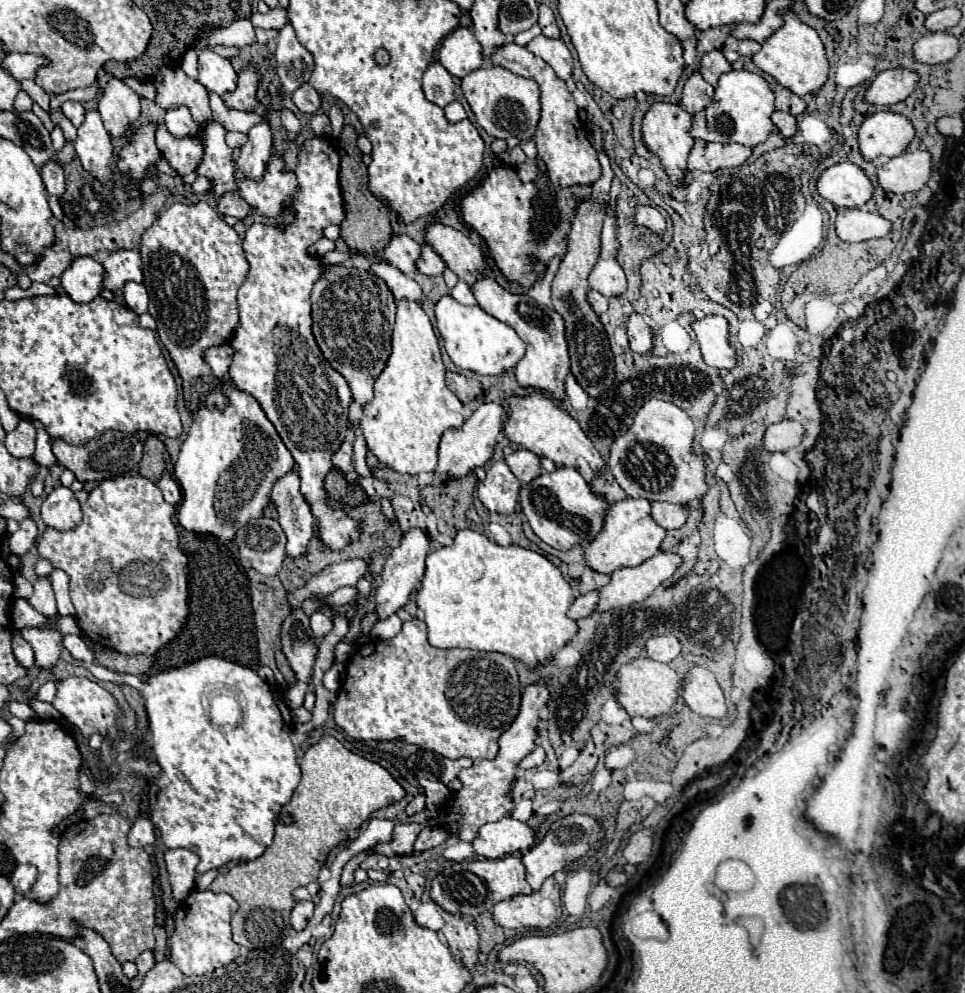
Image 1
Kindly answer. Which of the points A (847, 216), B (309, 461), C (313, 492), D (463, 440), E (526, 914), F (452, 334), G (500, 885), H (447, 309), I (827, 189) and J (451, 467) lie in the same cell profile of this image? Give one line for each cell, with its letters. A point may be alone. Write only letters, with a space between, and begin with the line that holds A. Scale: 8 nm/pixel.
A
B C
D J
E
F H
G
I

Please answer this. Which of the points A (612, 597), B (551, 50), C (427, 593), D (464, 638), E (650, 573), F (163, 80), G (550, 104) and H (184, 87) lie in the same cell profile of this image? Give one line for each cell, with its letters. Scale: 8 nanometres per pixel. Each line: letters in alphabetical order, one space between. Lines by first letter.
A E
B
C D
F H
G

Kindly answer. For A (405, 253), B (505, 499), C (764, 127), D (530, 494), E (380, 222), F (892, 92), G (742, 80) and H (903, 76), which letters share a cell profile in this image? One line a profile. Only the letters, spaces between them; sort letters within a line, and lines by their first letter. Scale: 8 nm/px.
A
B
C G
D
E
F H

